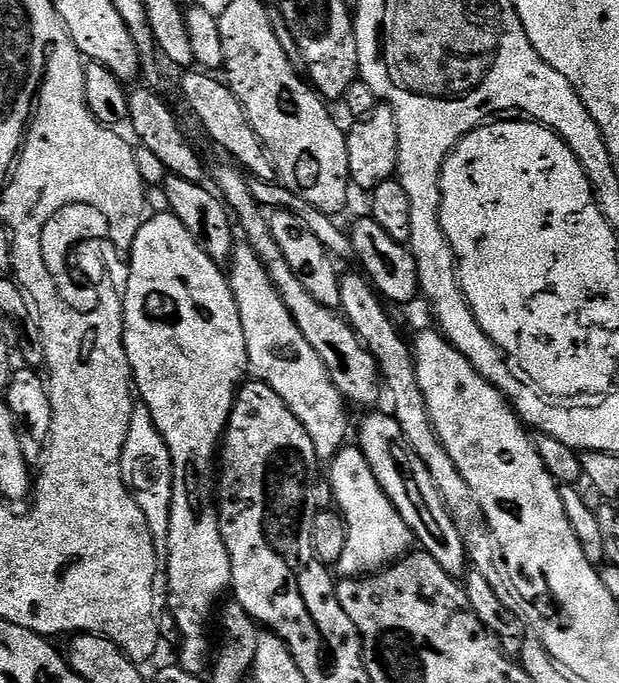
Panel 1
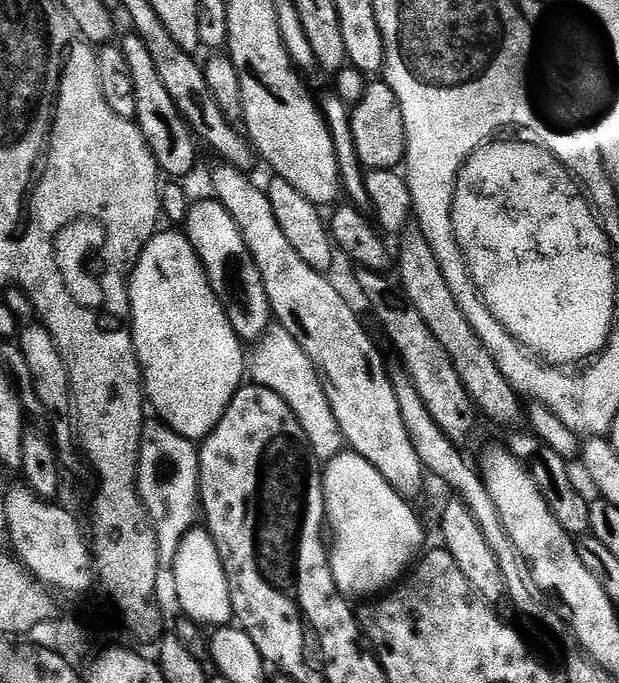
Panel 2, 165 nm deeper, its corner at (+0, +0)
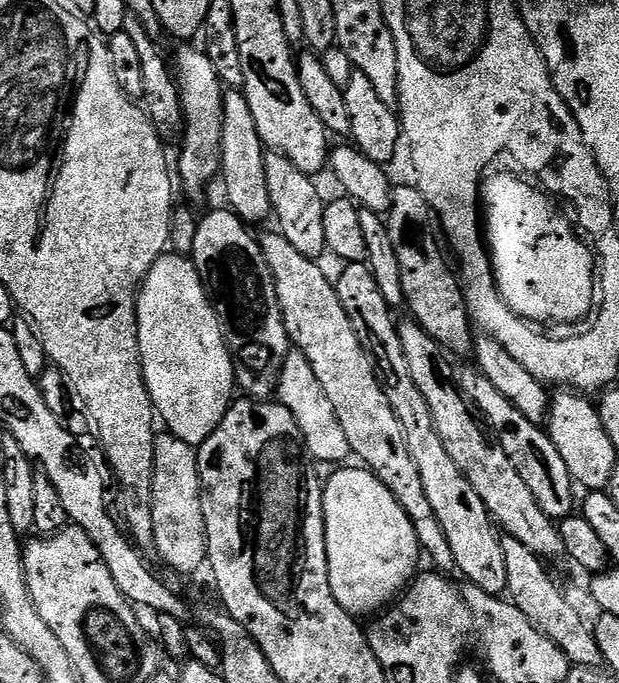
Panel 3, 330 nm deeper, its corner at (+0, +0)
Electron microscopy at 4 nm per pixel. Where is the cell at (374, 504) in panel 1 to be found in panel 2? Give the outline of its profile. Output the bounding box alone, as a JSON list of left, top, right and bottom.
[322,450,425,598]

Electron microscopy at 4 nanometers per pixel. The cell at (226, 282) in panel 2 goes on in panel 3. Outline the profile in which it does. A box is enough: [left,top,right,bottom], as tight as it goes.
[190,206,290,400]

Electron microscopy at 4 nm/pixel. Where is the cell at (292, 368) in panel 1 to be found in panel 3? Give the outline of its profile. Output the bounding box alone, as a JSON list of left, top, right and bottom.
[275,350,352,466]

